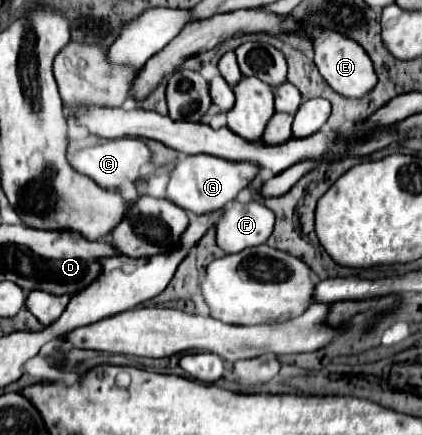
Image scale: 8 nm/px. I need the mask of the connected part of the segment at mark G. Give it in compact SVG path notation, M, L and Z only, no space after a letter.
M186 154L176 162L176 168L166 188L166 196L184 210L190 210L194 214L208 214L222 210L228 202L232 202L256 174L258 166L252 166L250 162L230 162L208 154Z

